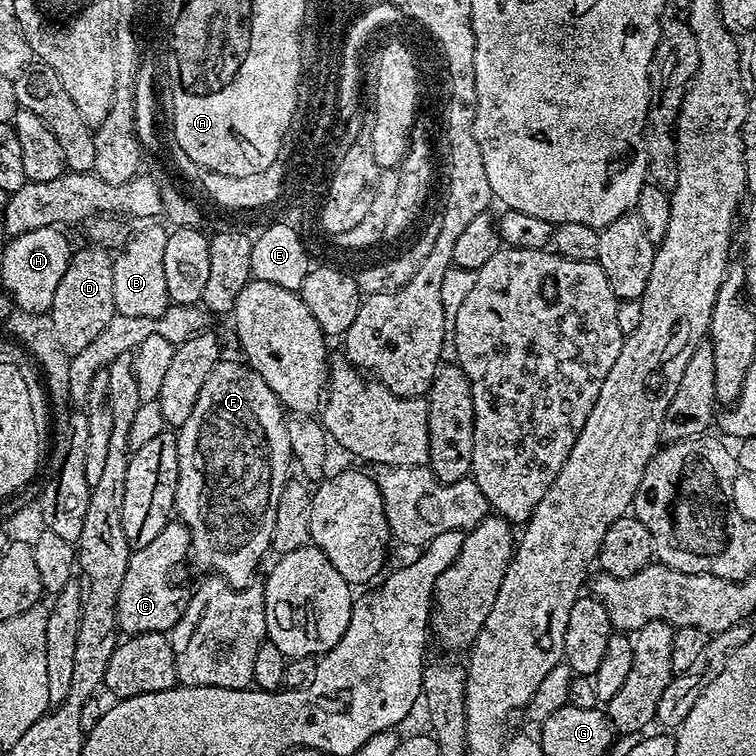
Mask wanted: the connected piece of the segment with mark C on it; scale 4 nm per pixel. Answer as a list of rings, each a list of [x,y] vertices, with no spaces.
[[[173,518],[168,521],[162,534],[151,540],[147,546],[135,549],[128,559],[126,578],[122,580],[122,590],[118,596],[119,631],[128,636],[137,636],[143,632],[171,633],[172,627],[182,618],[185,597],[176,596],[172,589],[172,571],[176,564],[190,556],[192,530],[187,524]]]

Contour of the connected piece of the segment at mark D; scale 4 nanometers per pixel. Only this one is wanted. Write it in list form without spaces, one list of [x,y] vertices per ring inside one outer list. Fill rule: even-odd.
[[[92,246],[96,248],[79,248],[73,251],[72,256],[68,259],[66,274],[62,274],[62,282],[58,282],[58,290],[54,290],[54,302],[50,313],[54,320],[54,325],[58,330],[58,335],[64,346],[70,353],[75,354],[82,350],[82,346],[90,346],[102,330],[106,330],[106,322],[117,315],[116,303],[114,302],[114,256],[108,253],[104,246]]]

